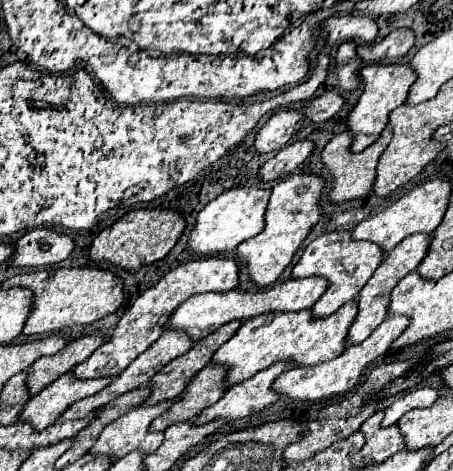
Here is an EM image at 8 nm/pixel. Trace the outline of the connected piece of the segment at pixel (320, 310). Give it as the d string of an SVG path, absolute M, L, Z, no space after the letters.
M336 230L336 232L322 234L312 244L308 244L302 258L294 266L292 276L294 278L322 276L330 282L330 288L312 306L312 314L316 318L324 318L324 316L330 316L332 312L336 312L342 304L354 300L358 296L358 292L366 286L366 282L372 278L374 270L380 266L382 260L384 260L384 250L378 244L372 244L366 240L352 240L350 230Z

